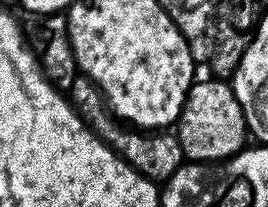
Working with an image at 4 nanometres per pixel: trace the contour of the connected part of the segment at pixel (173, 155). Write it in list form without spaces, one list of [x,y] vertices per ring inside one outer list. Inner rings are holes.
[[[79,74],[75,82],[67,89],[67,99],[72,104],[77,116],[116,156],[121,156],[141,176],[154,182],[170,180],[186,163],[179,138],[169,130],[138,130],[126,126],[118,117],[113,115],[105,95],[101,93],[95,81],[90,76]]]

